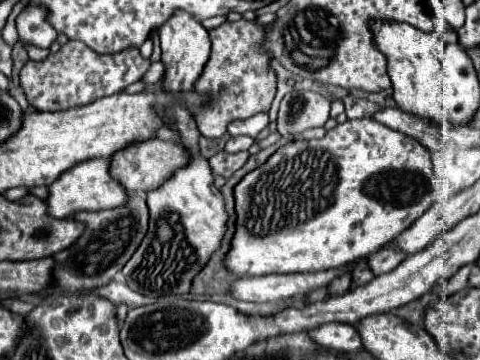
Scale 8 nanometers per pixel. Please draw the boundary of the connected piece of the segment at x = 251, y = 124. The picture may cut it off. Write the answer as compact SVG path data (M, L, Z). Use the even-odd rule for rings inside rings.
M260 112L245 120L236 120L228 124L228 134L238 136L238 134L248 134L256 138L260 132L270 123L268 112Z

